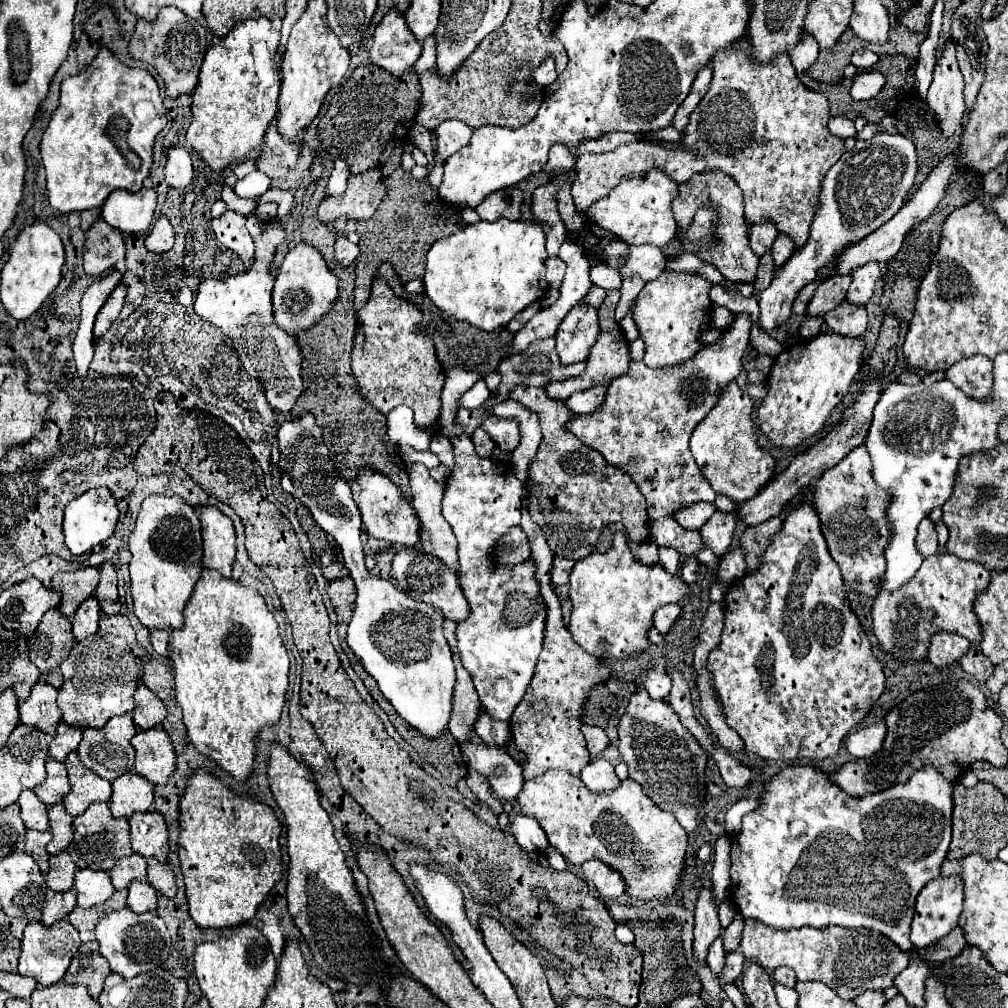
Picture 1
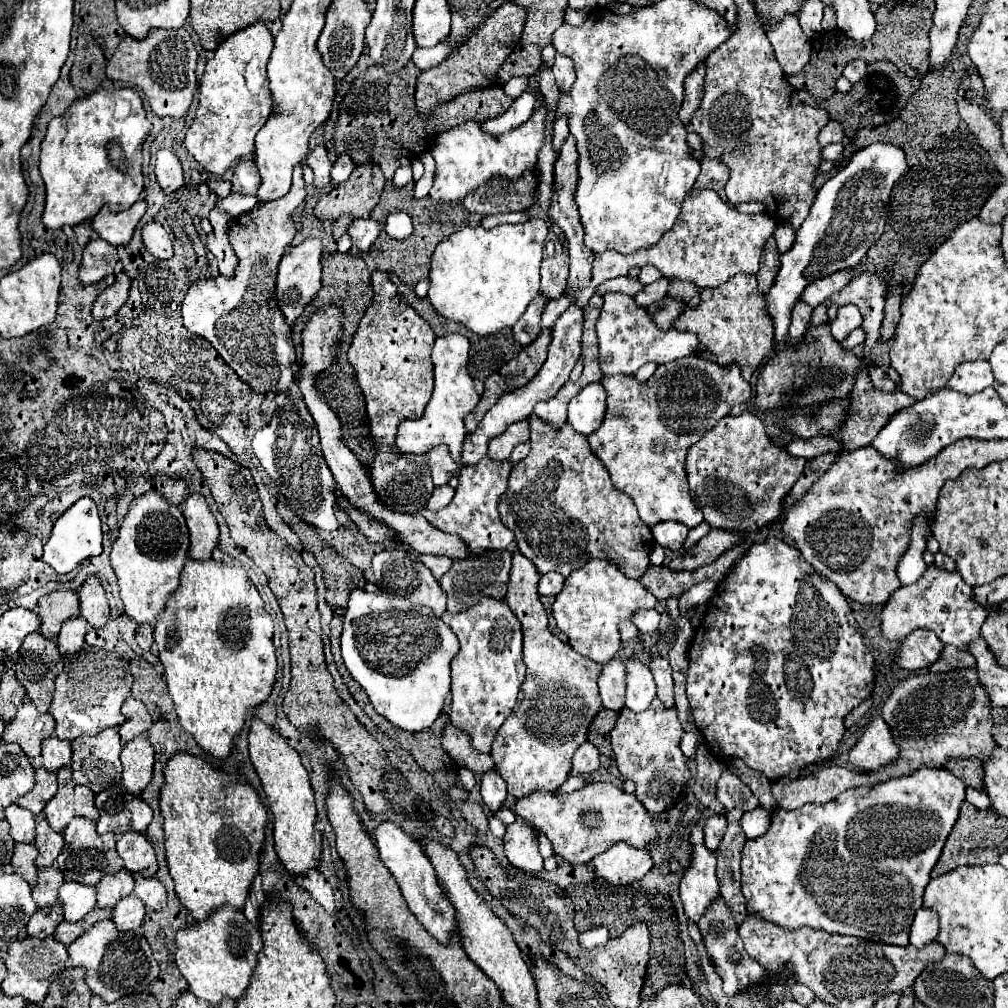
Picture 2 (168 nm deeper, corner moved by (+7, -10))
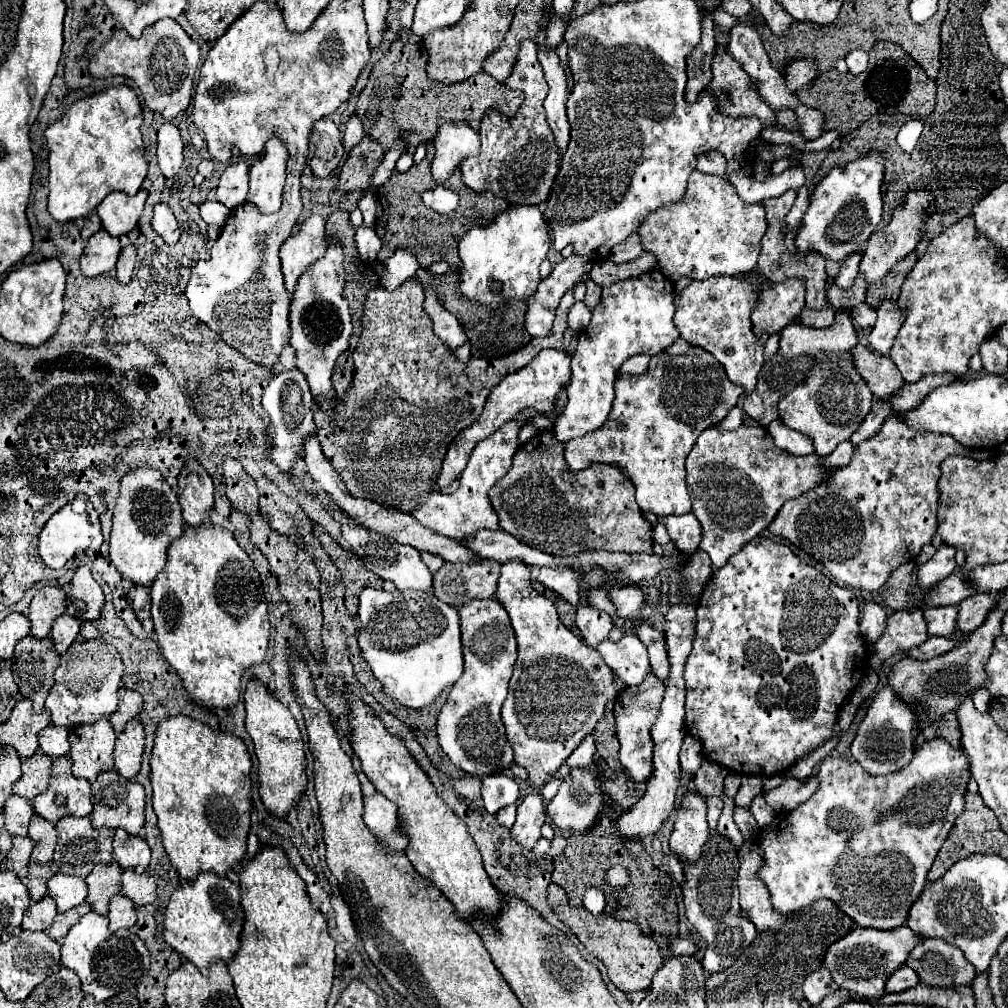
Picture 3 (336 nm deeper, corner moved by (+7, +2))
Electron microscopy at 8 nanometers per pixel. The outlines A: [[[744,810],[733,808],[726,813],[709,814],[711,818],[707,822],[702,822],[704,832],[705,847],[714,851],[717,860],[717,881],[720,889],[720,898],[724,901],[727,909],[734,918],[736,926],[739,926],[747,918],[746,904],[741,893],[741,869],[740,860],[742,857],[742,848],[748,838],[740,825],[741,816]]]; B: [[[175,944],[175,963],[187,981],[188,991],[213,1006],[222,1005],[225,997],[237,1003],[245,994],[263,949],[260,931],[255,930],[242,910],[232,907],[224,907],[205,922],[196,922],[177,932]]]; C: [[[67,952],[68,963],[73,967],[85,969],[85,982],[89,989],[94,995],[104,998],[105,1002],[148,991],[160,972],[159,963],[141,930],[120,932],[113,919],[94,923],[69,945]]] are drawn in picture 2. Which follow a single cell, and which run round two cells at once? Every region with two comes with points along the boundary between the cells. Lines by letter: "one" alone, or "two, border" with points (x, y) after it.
A: two, border (724, 813), (725, 831), (714, 851)
B: one
C: one

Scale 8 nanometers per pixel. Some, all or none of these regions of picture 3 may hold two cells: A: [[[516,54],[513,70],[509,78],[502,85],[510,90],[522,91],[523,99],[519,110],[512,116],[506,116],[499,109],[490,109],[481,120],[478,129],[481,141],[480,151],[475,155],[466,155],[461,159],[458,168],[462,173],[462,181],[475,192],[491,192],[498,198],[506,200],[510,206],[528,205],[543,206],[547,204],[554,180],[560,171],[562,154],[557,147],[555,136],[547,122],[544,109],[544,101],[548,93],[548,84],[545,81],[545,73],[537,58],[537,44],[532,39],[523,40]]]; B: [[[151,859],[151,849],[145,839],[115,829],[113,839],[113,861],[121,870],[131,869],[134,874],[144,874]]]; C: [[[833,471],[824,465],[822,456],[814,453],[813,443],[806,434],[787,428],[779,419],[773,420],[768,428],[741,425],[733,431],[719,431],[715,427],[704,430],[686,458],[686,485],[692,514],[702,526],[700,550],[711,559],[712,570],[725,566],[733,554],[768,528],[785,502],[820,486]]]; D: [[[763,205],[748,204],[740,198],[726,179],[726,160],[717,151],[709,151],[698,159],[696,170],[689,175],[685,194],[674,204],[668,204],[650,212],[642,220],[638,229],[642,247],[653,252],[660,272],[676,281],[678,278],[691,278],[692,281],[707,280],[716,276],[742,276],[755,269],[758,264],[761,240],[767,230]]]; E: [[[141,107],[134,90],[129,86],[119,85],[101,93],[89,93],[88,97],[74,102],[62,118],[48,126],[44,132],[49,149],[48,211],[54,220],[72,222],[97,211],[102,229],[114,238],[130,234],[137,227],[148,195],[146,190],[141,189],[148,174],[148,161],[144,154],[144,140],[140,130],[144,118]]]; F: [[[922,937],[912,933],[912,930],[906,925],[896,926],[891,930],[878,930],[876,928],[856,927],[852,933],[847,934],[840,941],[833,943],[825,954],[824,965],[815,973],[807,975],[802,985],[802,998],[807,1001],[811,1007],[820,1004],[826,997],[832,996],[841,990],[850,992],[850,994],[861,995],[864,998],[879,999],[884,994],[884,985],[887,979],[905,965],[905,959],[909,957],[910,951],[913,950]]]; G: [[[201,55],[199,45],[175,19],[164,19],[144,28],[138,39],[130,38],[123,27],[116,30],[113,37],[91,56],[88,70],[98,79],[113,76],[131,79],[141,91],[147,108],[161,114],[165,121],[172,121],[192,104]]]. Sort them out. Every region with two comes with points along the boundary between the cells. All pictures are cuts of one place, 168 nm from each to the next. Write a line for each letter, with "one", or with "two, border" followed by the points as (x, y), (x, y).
A: one
B: one
C: two, border (766, 428), (773, 442), (782, 449), (796, 455), (813, 453)
D: two, border (696, 169), (721, 175), (725, 178)
E: two, border (140, 189), (133, 195), (120, 191), (111, 191), (98, 204), (96, 210)
F: two, border (823, 966), (830, 971), (832, 979), (841, 989)
G: one

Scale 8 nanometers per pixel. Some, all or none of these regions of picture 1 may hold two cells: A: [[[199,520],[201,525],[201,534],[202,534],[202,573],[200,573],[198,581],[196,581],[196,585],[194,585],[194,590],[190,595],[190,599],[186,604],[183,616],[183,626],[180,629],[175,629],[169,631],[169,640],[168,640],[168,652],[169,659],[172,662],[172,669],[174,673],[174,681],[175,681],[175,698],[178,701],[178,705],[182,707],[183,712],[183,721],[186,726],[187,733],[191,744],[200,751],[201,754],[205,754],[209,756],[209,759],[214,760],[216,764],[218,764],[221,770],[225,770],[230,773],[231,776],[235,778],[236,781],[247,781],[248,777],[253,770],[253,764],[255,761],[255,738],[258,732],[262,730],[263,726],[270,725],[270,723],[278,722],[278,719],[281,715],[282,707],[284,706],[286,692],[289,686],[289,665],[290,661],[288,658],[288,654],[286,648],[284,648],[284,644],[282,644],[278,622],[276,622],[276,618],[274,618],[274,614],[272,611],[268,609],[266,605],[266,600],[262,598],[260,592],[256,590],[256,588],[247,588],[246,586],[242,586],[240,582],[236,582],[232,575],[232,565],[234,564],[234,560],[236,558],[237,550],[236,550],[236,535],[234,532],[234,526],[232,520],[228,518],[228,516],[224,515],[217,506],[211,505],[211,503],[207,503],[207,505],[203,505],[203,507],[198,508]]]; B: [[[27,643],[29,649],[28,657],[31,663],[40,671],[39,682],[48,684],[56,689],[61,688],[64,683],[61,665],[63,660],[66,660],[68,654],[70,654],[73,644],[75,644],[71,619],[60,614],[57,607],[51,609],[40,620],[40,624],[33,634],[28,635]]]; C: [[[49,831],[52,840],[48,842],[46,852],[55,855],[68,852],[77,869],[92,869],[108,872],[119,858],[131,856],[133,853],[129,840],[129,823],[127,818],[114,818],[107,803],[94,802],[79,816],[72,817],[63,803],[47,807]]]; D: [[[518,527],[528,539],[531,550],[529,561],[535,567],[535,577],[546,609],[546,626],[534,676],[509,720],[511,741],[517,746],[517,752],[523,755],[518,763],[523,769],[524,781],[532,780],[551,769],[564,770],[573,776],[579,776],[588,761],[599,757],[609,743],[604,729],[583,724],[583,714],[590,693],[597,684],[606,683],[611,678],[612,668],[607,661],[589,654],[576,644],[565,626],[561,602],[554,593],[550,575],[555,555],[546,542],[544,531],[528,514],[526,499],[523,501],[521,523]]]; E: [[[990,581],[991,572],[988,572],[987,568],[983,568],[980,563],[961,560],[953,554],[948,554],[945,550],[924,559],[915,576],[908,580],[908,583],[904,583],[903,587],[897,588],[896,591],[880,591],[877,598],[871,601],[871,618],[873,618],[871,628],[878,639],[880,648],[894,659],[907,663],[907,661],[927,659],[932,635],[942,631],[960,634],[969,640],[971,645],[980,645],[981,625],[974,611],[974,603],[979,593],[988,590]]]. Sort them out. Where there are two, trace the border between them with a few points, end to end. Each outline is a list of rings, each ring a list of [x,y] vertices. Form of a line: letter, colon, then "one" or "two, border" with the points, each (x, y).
A: two, border (203, 568), (216, 569), (230, 577)
B: one
C: two, border (73, 817), (73, 835), (65, 850)
D: two, border (585, 725), (580, 730), (580, 733), (584, 738), (585, 748), (592, 757)
E: one

